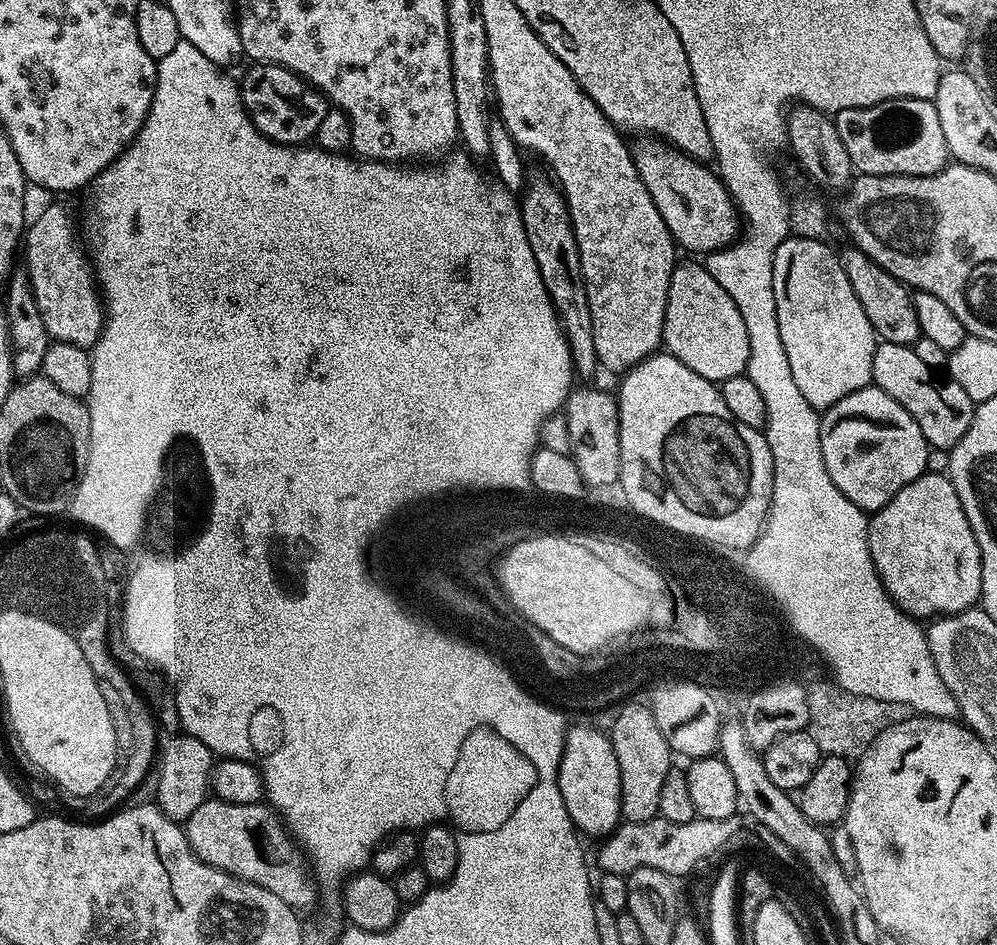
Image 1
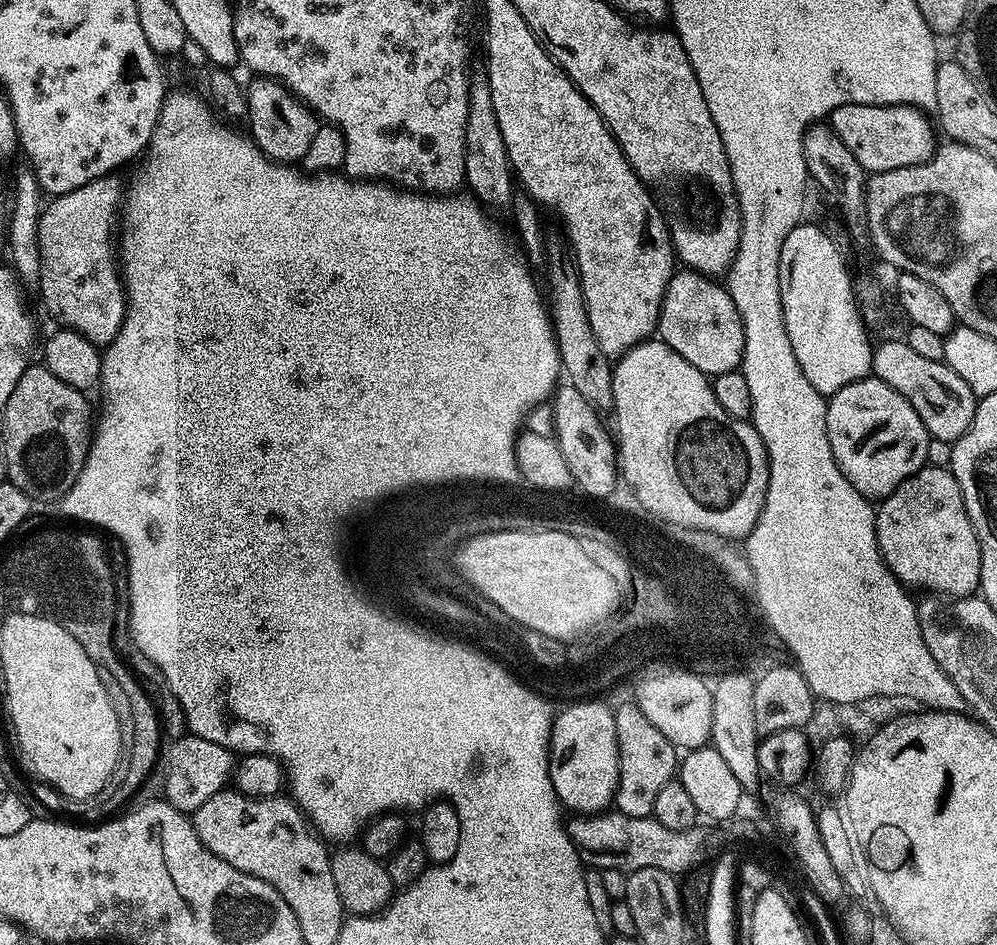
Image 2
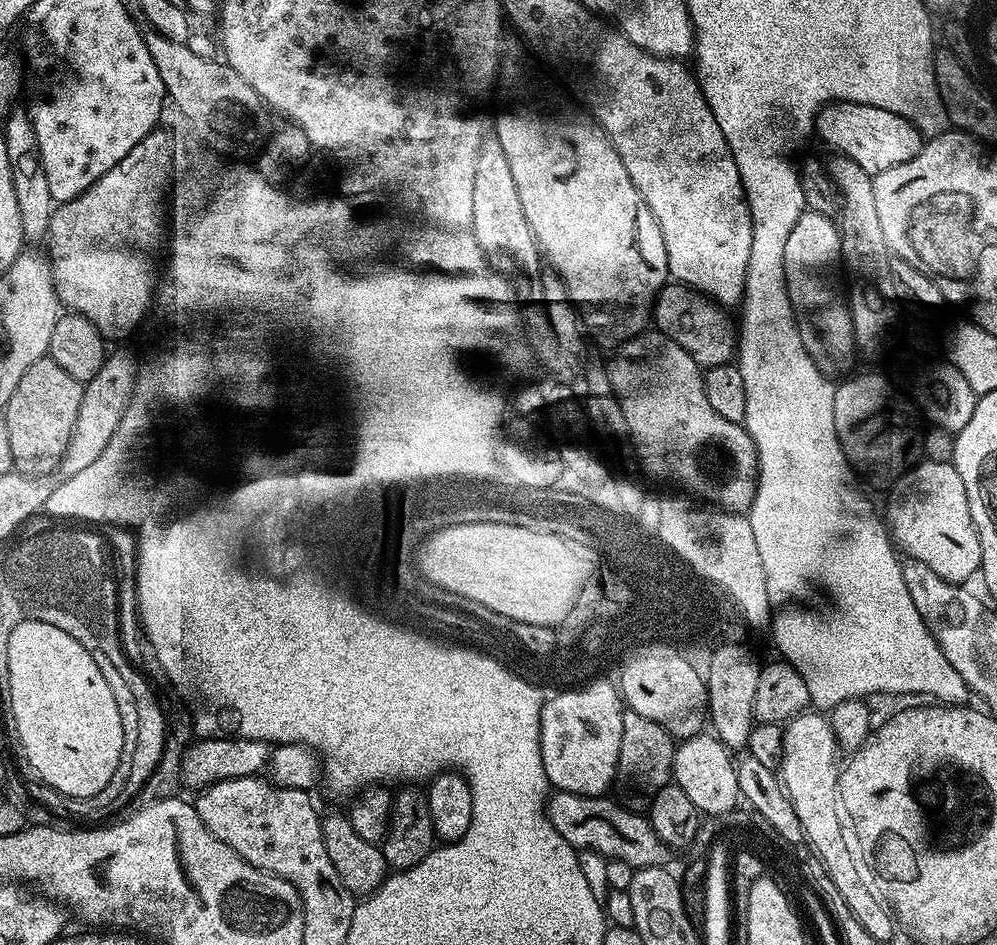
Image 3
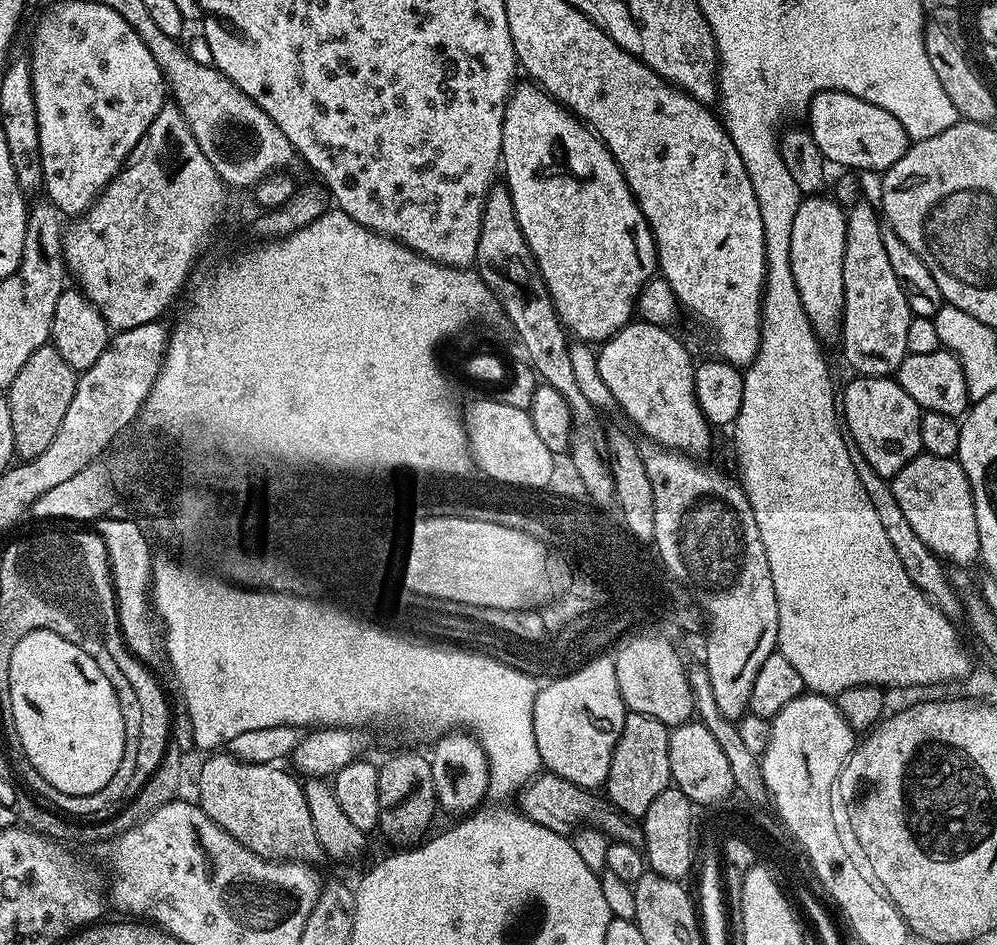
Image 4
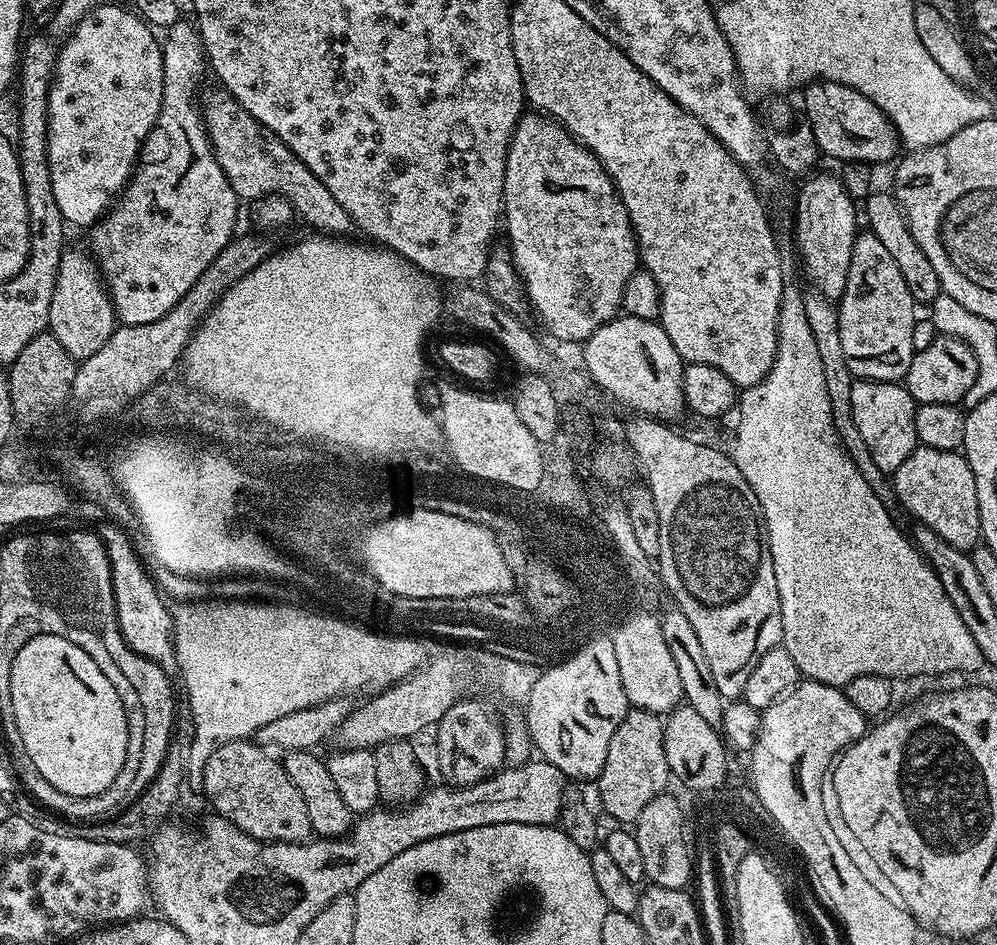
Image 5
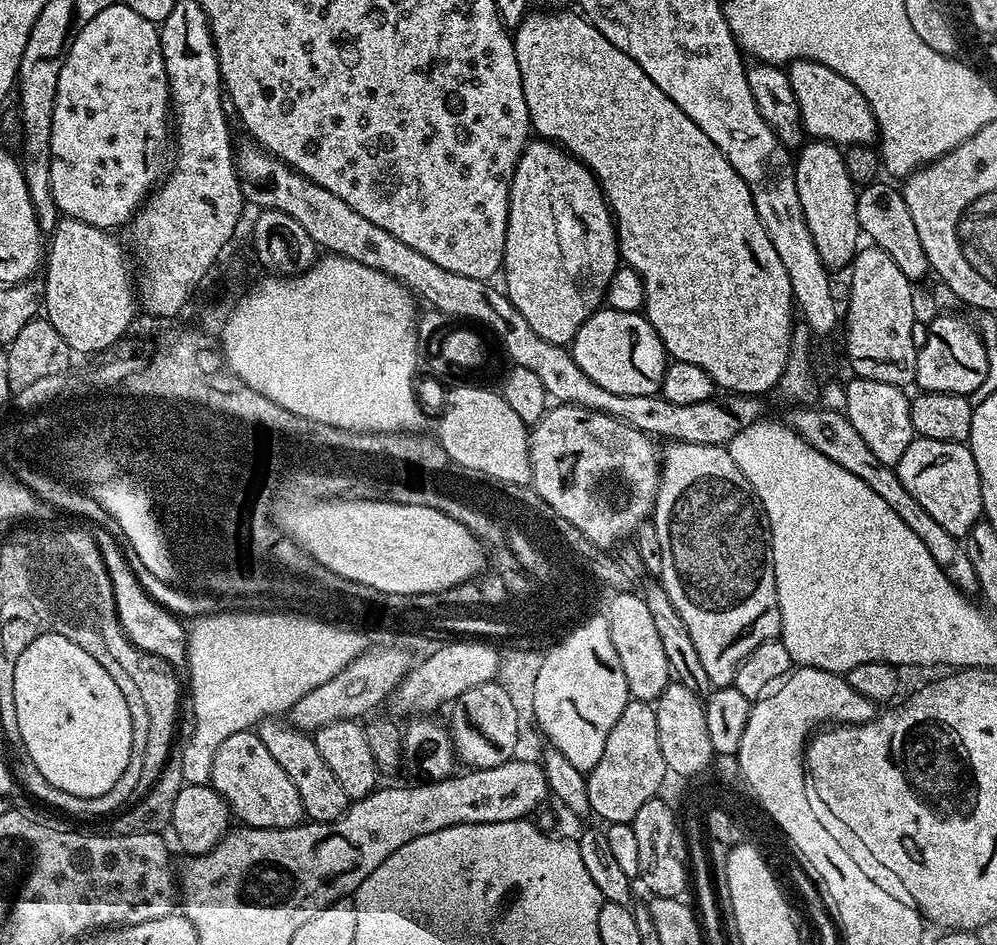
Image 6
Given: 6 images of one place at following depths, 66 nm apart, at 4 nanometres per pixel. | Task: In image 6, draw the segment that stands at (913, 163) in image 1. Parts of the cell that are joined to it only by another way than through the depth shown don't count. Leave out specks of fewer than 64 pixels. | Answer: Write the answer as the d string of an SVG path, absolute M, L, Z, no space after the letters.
M793 60L786 68L790 78L790 86L794 86L794 98L798 98L798 110L802 114L805 133L809 137L818 140L827 140L828 143L837 146L849 146L852 144L875 145L878 140L876 119L872 113L872 107L868 105L868 99L840 72L830 70L830 66L822 66L813 60Z

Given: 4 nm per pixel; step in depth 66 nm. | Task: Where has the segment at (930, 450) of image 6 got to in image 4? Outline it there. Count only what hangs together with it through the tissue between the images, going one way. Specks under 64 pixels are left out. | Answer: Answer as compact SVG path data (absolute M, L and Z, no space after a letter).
M921 454L906 462L898 475L891 477L890 483L894 498L898 498L898 506L902 506L902 514L906 514L906 522L910 522L914 534L918 534L918 538L941 561L956 564L952 566L968 566L972 559L975 561L979 557L974 498L959 460Z

